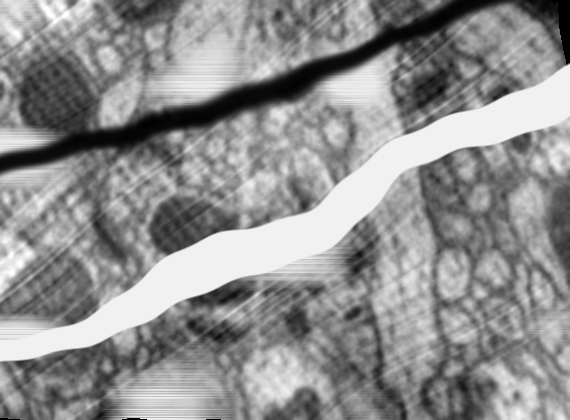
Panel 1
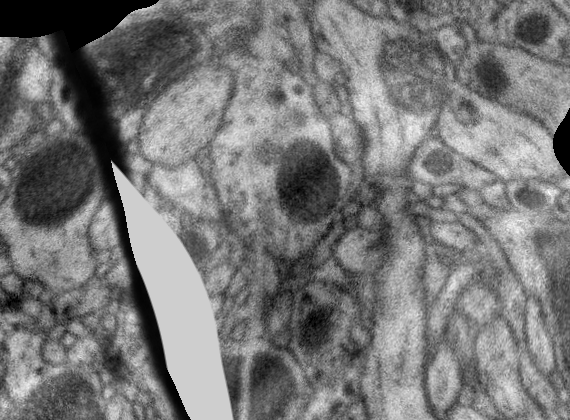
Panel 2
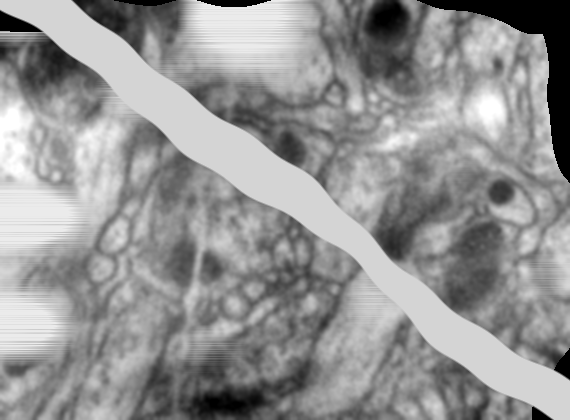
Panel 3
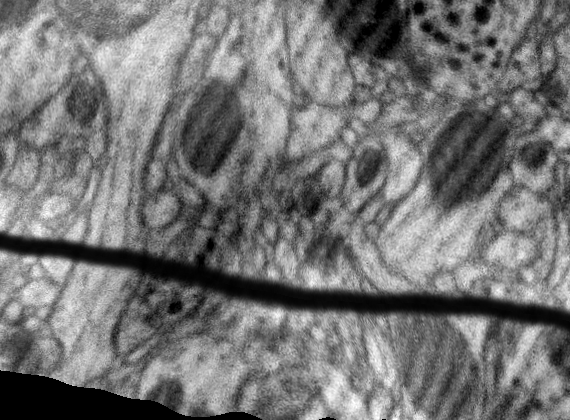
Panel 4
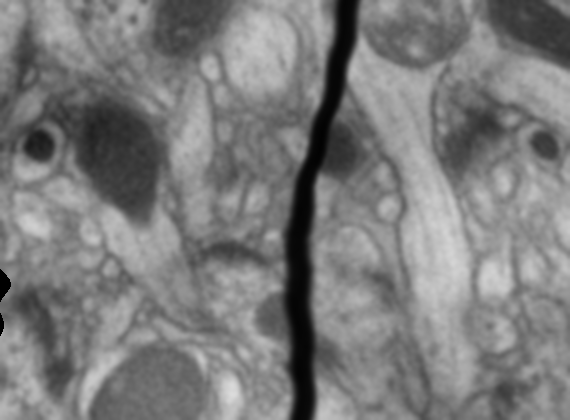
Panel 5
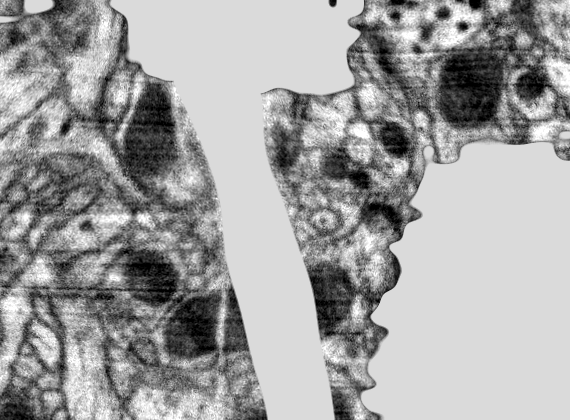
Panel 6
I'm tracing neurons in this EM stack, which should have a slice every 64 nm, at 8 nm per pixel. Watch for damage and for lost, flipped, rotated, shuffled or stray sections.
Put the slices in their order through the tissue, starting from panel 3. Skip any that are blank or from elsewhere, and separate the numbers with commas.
3, 5, 1, 4, 2, 6

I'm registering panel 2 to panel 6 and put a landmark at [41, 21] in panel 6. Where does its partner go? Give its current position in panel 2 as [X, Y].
[443, 70]

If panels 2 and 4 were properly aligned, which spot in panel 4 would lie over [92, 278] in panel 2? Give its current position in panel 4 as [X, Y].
[377, 253]

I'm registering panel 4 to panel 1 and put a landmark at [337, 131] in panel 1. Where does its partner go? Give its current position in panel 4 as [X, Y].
[161, 211]

